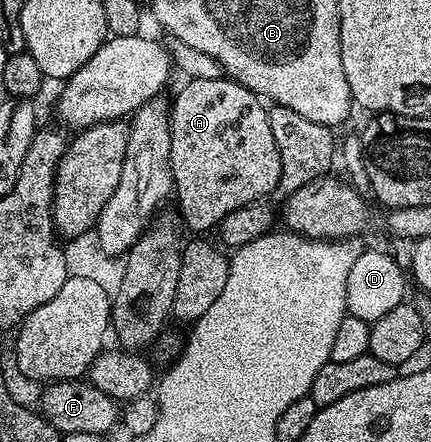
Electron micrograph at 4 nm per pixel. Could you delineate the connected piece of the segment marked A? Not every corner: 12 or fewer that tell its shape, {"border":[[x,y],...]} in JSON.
{"border":[[231,78],[170,104],[170,170],[192,234],[271,197],[265,101]]}

